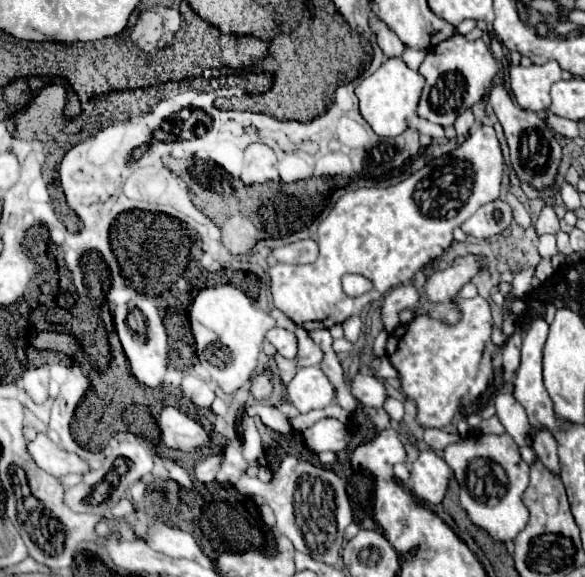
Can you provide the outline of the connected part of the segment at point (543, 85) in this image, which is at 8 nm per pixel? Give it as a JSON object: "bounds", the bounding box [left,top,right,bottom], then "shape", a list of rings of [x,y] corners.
{"bounds":[509,61,561,111],"shape":[[[557,61],[543,65],[511,65],[509,87],[515,101],[527,111],[545,111],[551,105],[549,87],[561,79],[561,67]]]}

